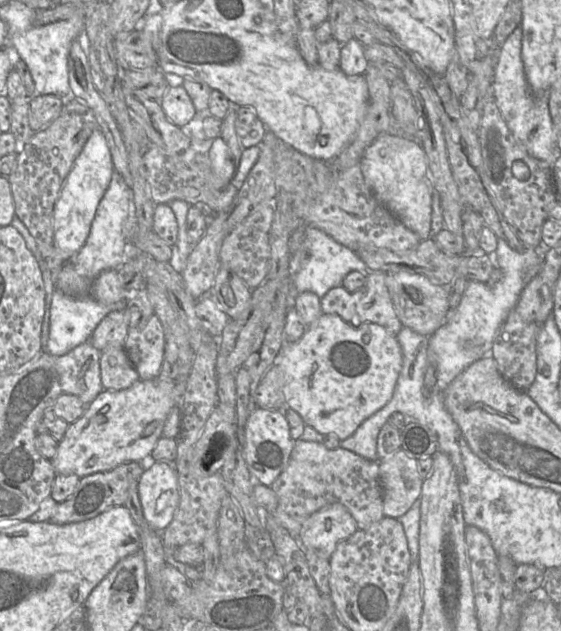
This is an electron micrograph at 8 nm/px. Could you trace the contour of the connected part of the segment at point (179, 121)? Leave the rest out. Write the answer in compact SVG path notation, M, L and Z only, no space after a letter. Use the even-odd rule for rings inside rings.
M182 86L169 87L160 104L167 119L178 127L185 126L196 115L192 100Z

